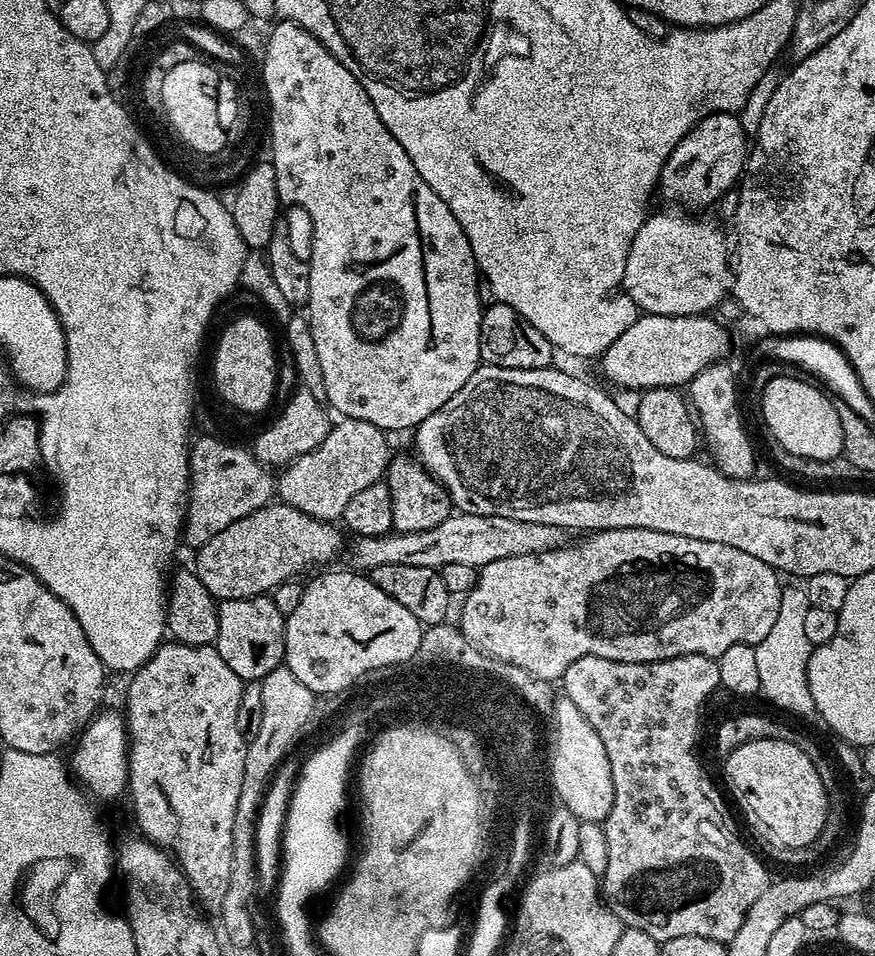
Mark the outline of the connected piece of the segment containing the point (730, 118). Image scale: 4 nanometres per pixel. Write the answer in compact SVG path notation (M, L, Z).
M715 112L698 121L674 146L670 158L660 175L659 195L669 200L669 205L684 210L708 208L728 191L739 185L748 163L749 137L744 135L740 117L735 112Z

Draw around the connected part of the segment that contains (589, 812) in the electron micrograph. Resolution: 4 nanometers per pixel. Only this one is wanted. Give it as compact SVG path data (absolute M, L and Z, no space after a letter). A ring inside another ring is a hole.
M566 698L555 701L555 708L552 711L551 719L556 720L556 745L552 748L552 778L550 774L550 784L556 787L556 792L560 795L559 803L570 811L581 821L602 822L608 817L610 806L614 802L614 782L610 774L610 761L606 758L606 746L602 746L602 738L594 734L594 726L582 718L582 710L574 706Z

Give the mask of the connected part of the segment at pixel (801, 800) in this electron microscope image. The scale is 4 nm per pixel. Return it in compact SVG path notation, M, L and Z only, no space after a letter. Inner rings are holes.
M755 740L727 753L724 780L744 812L749 812L774 839L792 850L807 849L826 822L828 802L822 778L802 749L785 740Z

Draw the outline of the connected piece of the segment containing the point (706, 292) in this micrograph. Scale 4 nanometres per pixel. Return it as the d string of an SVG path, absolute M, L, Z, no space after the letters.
M668 210L672 212L655 212L645 219L644 224L638 230L638 234L634 234L634 242L630 242L630 250L626 254L626 270L624 271L624 282L622 285L623 295L629 296L635 302L637 309L641 313L650 316L703 316L711 313L711 308L716 308L724 300L724 295L729 295L732 278L734 275L733 269L730 267L730 240L724 237L724 232L712 220L699 220L699 215L685 214L680 210Z

